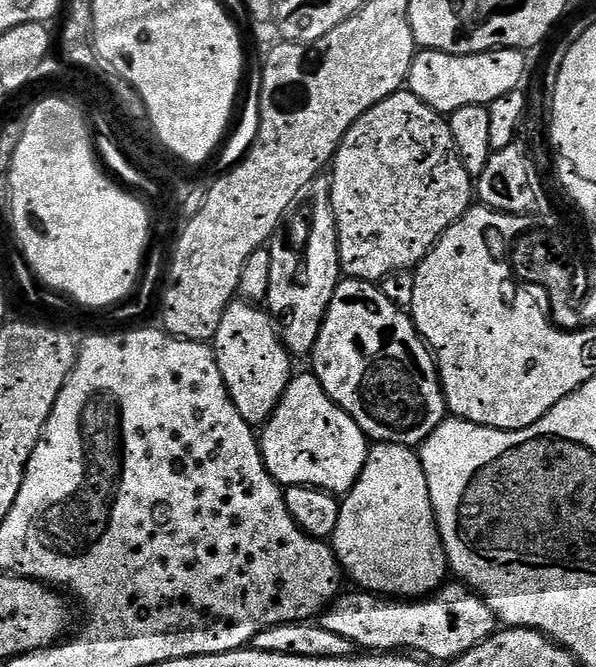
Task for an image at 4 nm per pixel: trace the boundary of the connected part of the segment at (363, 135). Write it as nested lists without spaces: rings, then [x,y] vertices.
[[[401,90],[378,102],[342,138],[330,165],[330,202],[336,219],[340,271],[353,280],[380,282],[383,276],[415,269],[442,234],[474,204],[474,177],[462,166],[447,119],[414,93]]]

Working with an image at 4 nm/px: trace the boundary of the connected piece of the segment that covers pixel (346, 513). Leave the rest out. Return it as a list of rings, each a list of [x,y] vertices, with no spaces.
[[[373,443],[368,450],[366,458],[366,466],[362,470],[362,474],[358,478],[358,482],[343,497],[340,505],[340,513],[338,514],[338,526],[334,530],[334,534],[330,537],[330,543],[333,552],[336,553],[336,560],[340,564],[343,575],[353,580],[357,589],[373,594],[379,594],[385,598],[423,598],[436,591],[445,583],[446,577],[449,575],[448,555],[444,553],[444,543],[440,537],[440,531],[436,525],[436,515],[434,514],[434,506],[430,502],[430,486],[426,482],[426,474],[424,467],[420,461],[420,453],[416,448],[408,448],[405,444],[382,444]]]

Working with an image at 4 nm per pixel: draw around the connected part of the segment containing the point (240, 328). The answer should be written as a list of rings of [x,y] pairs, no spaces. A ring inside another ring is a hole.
[[[243,298],[229,304],[222,314],[222,322],[218,322],[214,351],[218,370],[222,370],[222,382],[226,382],[226,390],[234,406],[238,406],[238,414],[253,426],[265,424],[294,375],[293,357],[284,347],[271,315],[263,307]]]

